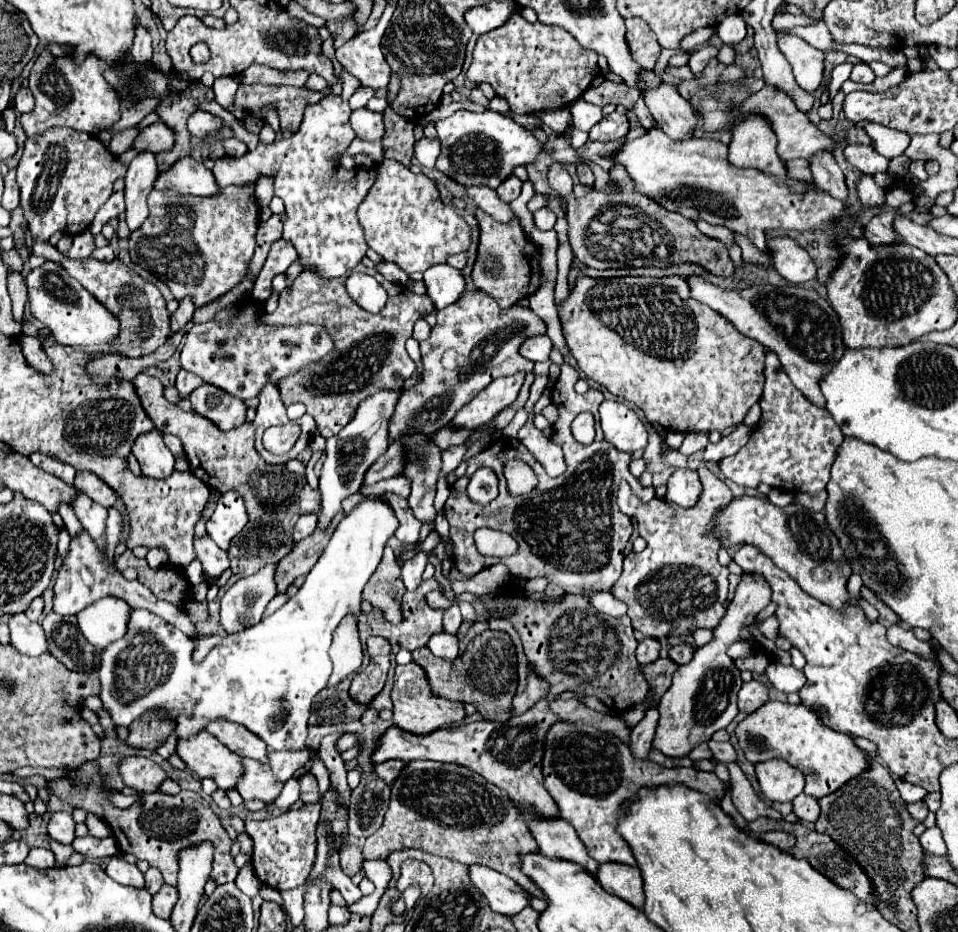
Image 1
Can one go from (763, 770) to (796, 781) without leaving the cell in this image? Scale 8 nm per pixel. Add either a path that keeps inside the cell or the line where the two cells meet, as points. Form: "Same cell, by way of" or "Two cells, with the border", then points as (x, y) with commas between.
Same cell, by way of (765, 778), (778, 786)

